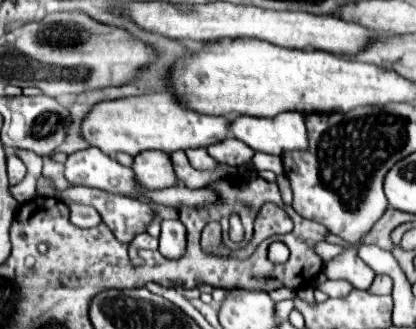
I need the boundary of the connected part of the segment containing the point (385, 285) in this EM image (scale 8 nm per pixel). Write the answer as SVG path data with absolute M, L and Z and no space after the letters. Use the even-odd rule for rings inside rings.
M376 275L376 279L368 287L368 293L372 293L372 295L390 295L392 293L392 279L388 279L388 275Z

